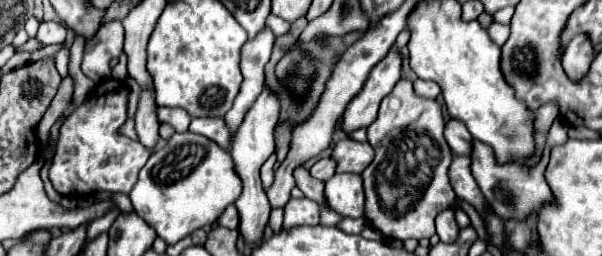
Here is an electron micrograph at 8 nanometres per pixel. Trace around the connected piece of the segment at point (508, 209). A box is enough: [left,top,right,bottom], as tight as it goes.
[472,116,569,221]

